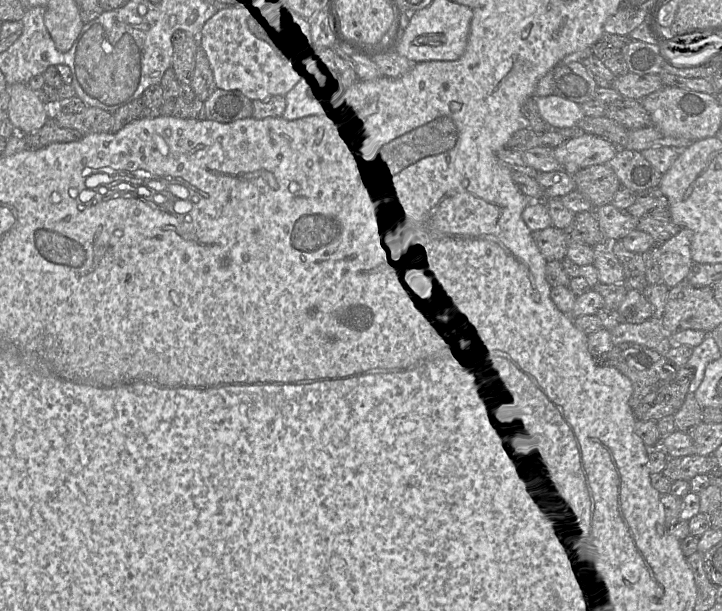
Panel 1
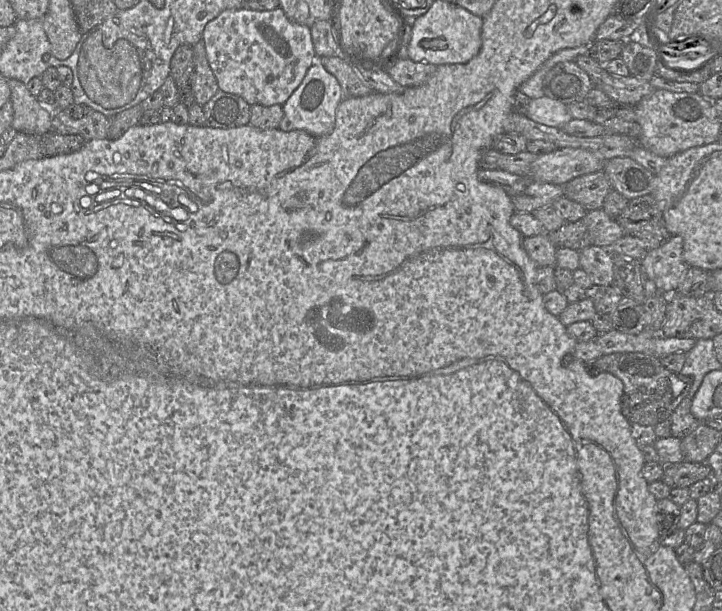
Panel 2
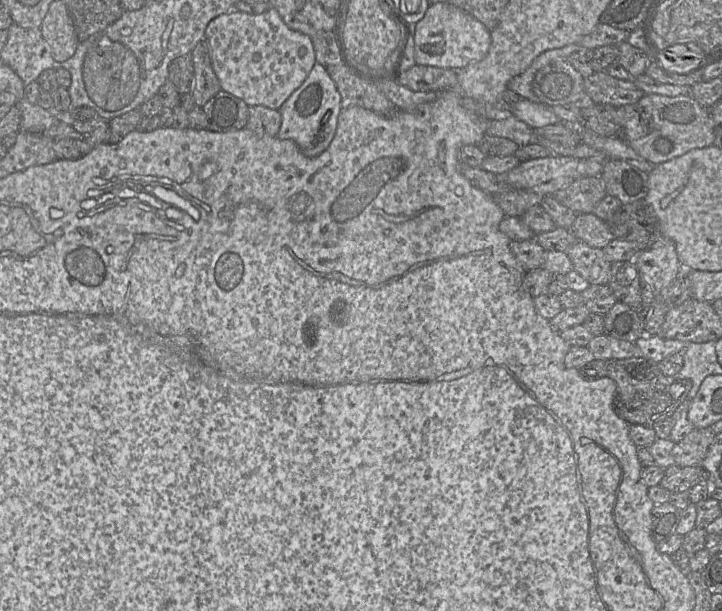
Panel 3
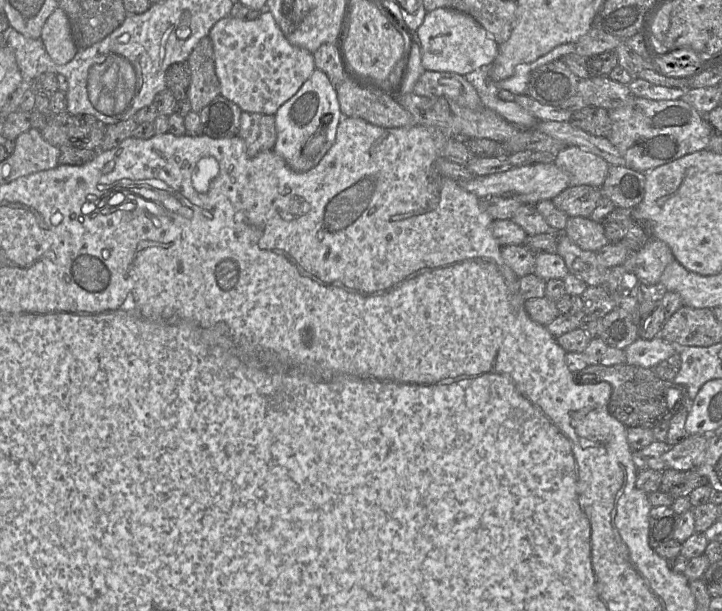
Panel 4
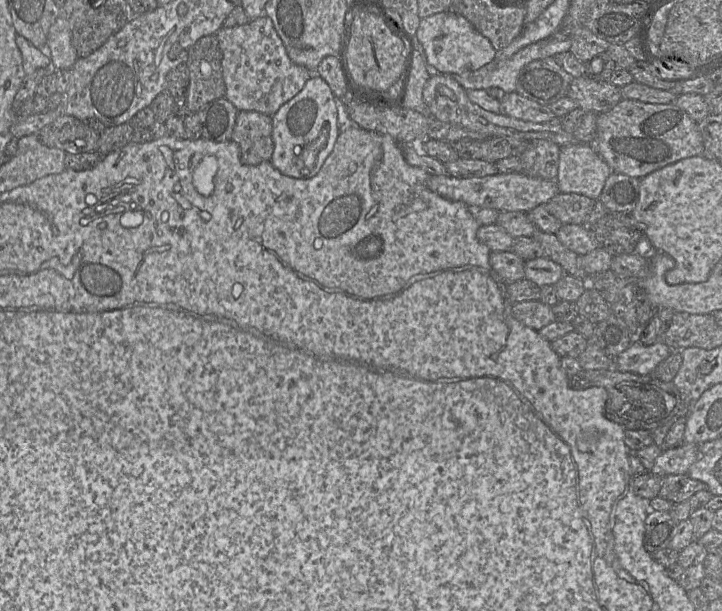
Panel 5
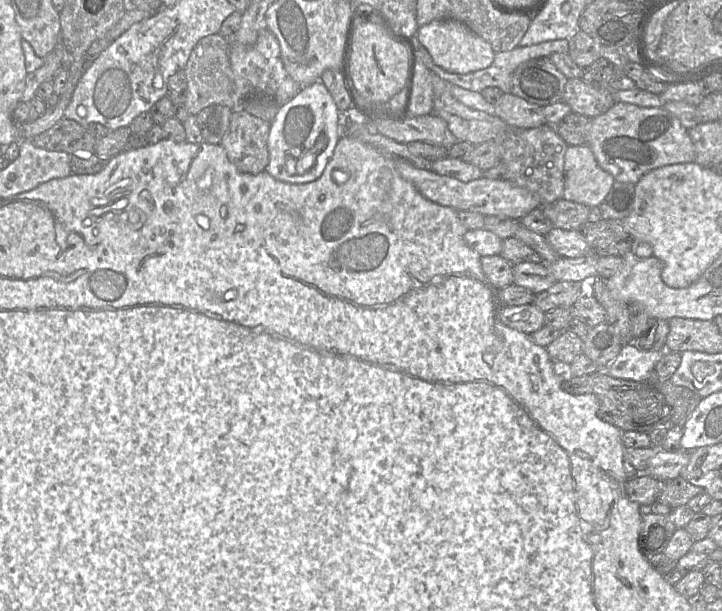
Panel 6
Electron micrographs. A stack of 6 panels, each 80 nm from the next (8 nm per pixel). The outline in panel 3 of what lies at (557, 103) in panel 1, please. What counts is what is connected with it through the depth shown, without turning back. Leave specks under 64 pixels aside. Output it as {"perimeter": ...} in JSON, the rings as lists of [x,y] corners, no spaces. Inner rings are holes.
{"perimeter":[[[521,99],[519,102],[509,106],[506,106],[504,103],[501,103],[499,106],[508,108],[516,118],[533,129],[561,122],[558,116],[554,113],[552,109],[553,106],[540,102]]]}

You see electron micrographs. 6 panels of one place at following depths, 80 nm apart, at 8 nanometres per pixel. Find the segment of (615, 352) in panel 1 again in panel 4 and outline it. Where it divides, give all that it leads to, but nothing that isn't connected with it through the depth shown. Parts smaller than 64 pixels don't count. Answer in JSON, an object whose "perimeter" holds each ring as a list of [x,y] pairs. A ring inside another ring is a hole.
{"perimeter":[[[622,363],[612,366],[590,364],[577,372],[573,372],[573,380],[580,385],[593,385],[607,382],[611,385],[612,393],[608,403],[609,413],[627,428],[654,429],[672,418],[684,407],[686,389],[683,387],[681,395],[674,407],[669,411],[667,394],[669,387],[679,386],[673,380],[663,380],[656,375],[653,368],[645,368],[633,364]]]}

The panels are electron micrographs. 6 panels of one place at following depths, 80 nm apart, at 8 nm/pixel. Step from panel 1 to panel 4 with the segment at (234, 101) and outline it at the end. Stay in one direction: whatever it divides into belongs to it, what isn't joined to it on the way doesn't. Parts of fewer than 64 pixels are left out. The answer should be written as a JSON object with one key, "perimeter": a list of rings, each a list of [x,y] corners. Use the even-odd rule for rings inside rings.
{"perimeter":[[[221,94],[200,112],[203,135],[224,138],[238,135],[242,110]]]}

